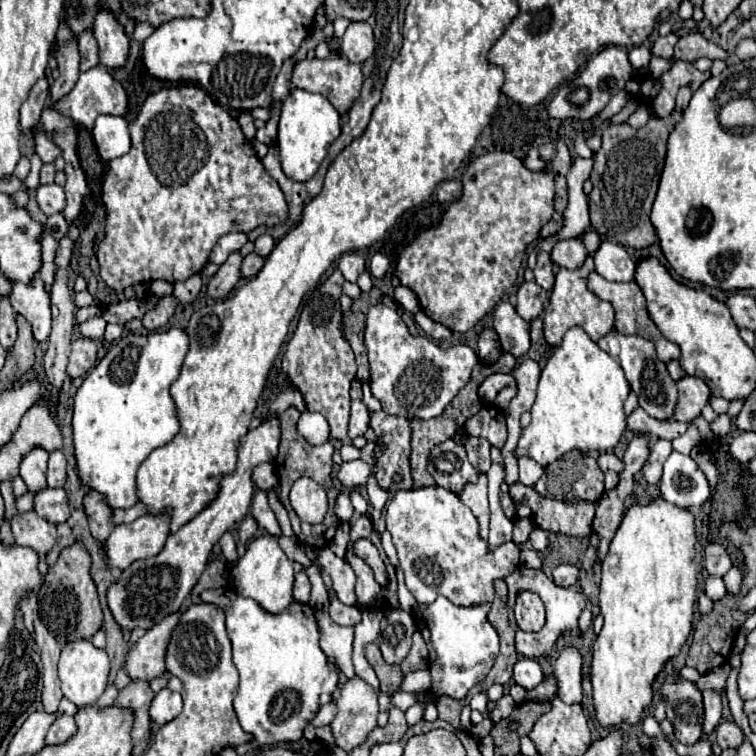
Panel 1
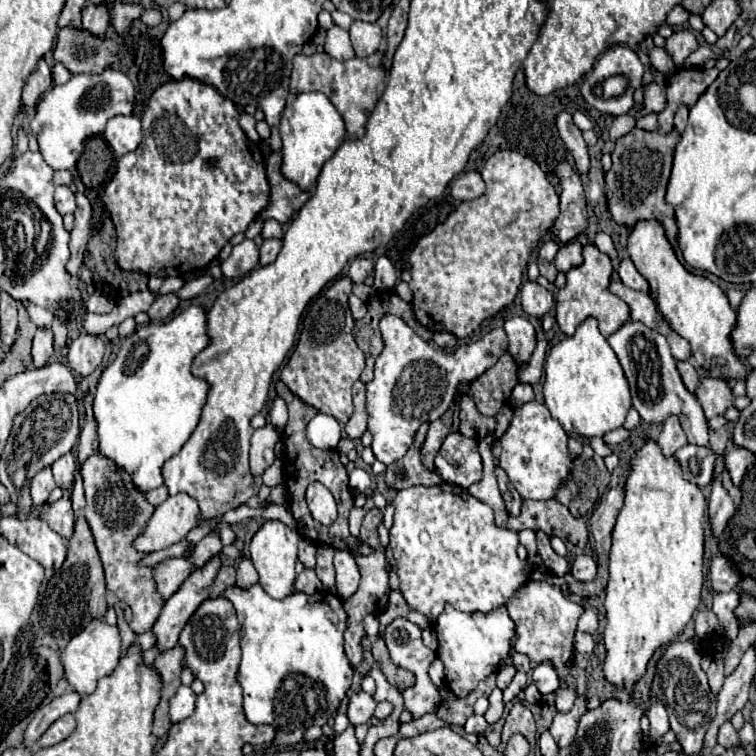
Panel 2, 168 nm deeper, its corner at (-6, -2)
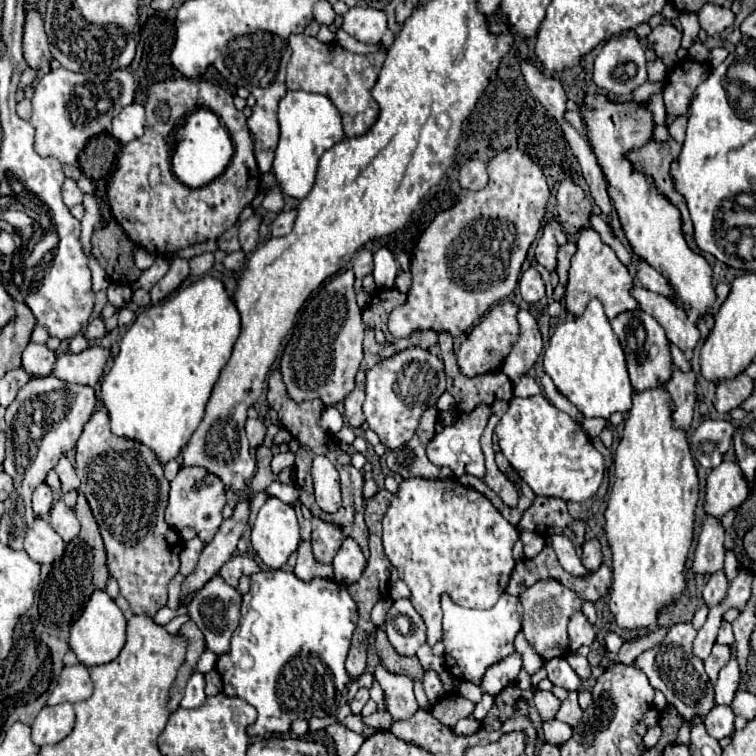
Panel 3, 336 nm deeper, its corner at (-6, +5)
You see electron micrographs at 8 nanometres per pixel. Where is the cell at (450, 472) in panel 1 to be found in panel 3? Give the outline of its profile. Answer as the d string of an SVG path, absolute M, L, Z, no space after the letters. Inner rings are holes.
M478 406L472 414L460 416L452 426L444 426L428 444L428 460L436 466L448 466L456 476L472 474L476 478L484 478L484 454L480 448L480 436L486 428L490 416L488 406Z

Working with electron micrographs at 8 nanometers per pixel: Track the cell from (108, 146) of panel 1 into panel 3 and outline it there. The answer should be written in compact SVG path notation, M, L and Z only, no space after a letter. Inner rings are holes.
M130 104L112 120L112 136L120 144L128 144L144 134L144 108L140 104Z

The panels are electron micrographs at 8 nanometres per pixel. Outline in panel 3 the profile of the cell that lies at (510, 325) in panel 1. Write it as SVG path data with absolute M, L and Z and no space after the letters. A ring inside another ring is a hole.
M520 310L516 314L520 324L518 340L514 342L510 354L504 360L502 372L516 384L524 372L528 372L542 352L542 336L536 324L536 318L528 310Z

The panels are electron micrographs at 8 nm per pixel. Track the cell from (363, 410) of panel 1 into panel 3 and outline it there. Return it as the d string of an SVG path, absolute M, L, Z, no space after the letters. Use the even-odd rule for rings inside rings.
M358 372L356 388L344 400L344 416L352 428L360 428L364 424L362 402L364 402L364 372Z

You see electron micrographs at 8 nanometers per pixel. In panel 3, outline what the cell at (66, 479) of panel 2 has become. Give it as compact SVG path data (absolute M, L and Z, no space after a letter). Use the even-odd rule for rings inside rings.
M60 456L58 464L54 466L54 472L60 476L60 482L62 482L62 492L70 492L70 490L76 490L80 486L80 480L76 476L76 470L72 466L72 462L66 458L66 456Z

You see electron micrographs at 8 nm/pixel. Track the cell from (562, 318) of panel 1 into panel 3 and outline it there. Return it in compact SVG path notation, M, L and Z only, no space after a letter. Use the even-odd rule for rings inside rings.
M584 228L578 234L578 242L576 242L578 250L572 256L572 264L570 264L570 278L566 284L566 310L572 316L580 316L586 308L586 304L592 298L598 298L604 306L604 312L608 316L608 320L614 320L618 314L634 310L638 306L638 302L630 296L630 288L632 288L632 276L628 274L628 268L616 258L616 254L612 252L610 246L606 246L598 232L594 232L592 228Z

